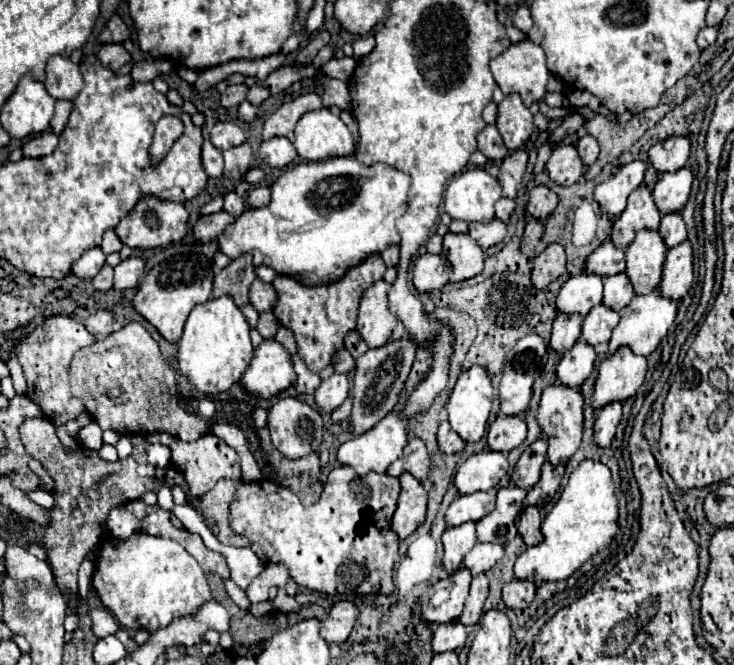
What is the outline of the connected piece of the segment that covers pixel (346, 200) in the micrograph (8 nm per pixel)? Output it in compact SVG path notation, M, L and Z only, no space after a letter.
M354 155L330 157L316 163L300 163L280 175L280 179L270 187L272 201L268 207L246 209L232 225L228 225L228 229L224 229L224 233L218 237L218 243L230 259L250 253L256 267L272 267L278 275L292 277L312 287L334 283L344 277L346 271L360 265L366 257L382 253L390 245L400 243L394 221L406 211L408 189L408 175L384 163L366 167L358 163Z

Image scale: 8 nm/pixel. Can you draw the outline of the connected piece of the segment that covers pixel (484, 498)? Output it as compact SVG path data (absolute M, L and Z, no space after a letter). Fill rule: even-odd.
M496 489L458 495L446 511L446 523L450 527L456 527L466 521L480 521L494 509L494 503L496 503Z

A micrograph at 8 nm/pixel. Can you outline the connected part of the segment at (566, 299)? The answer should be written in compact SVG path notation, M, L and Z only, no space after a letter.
M580 273L570 277L556 299L556 307L562 313L586 315L594 305L602 301L602 277L596 273Z

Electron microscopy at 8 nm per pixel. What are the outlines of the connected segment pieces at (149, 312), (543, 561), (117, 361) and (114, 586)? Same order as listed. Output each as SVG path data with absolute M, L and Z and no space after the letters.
M190 253L190 255L178 255L172 257L154 269L144 277L144 281L138 287L138 293L134 297L134 309L146 317L158 331L160 335L170 341L178 343L182 337L182 327L186 323L186 317L190 311L206 303L212 295L212 279L214 279L214 263L200 255L200 253Z
M582 461L570 475L558 503L542 523L544 541L528 547L514 565L516 579L562 581L568 579L600 547L606 547L618 529L618 503L612 491L610 469L596 461Z
M136 321L128 323L106 339L80 349L70 363L70 385L72 395L84 403L102 429L112 429L122 435L162 431L182 441L196 441L202 435L216 435L240 455L244 481L258 481L262 477L260 467L248 449L244 433L236 425L210 425L202 417L188 413L178 405L174 371L162 357L158 343Z
M136 531L128 539L104 533L102 541L96 549L92 587L122 627L154 633L168 627L176 617L184 617L184 613L196 613L204 601L212 601L204 571L180 543L144 531Z

